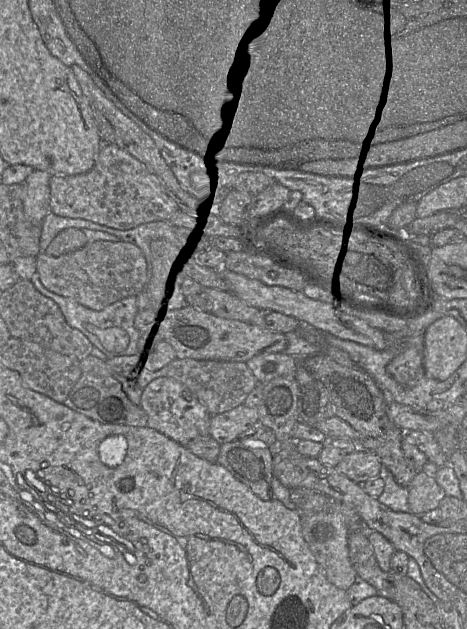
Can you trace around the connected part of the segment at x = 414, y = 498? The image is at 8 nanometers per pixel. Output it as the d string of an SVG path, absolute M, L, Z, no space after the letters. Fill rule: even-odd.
M424 470L416 474L408 489L409 509L415 515L422 515L438 508L441 500L446 496L435 476Z

